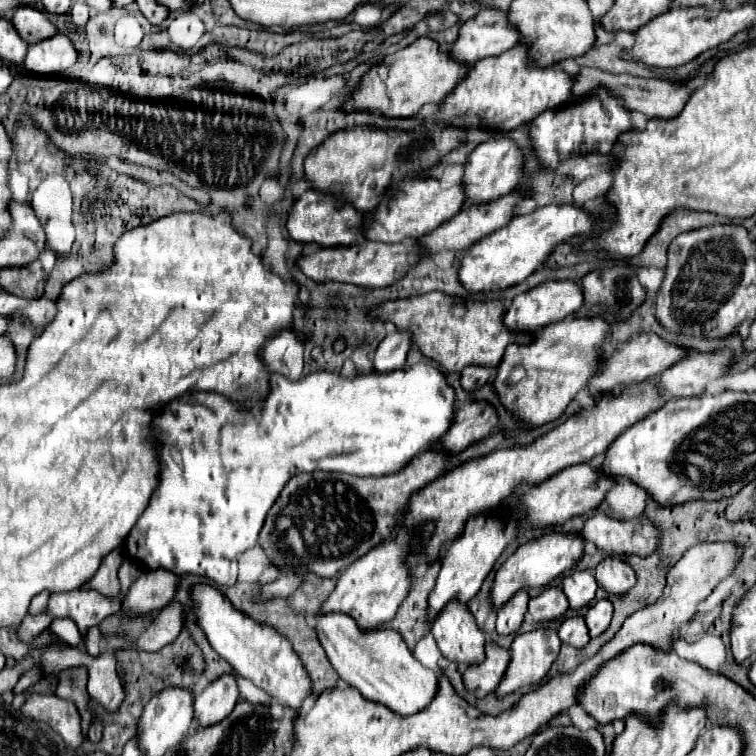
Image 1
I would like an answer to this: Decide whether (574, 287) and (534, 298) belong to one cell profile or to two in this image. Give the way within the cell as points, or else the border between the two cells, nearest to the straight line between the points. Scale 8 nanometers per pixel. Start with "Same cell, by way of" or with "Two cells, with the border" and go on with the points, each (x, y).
Same cell, by way of (553, 290)

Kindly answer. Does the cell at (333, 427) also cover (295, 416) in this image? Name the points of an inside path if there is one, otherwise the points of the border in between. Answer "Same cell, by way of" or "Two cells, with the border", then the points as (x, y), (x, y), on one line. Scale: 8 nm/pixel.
Same cell, by way of (332, 414)

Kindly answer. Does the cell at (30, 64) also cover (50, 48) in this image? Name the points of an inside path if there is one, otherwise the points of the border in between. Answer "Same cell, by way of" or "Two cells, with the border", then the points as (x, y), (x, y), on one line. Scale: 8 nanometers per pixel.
Same cell, by way of (40, 61)

